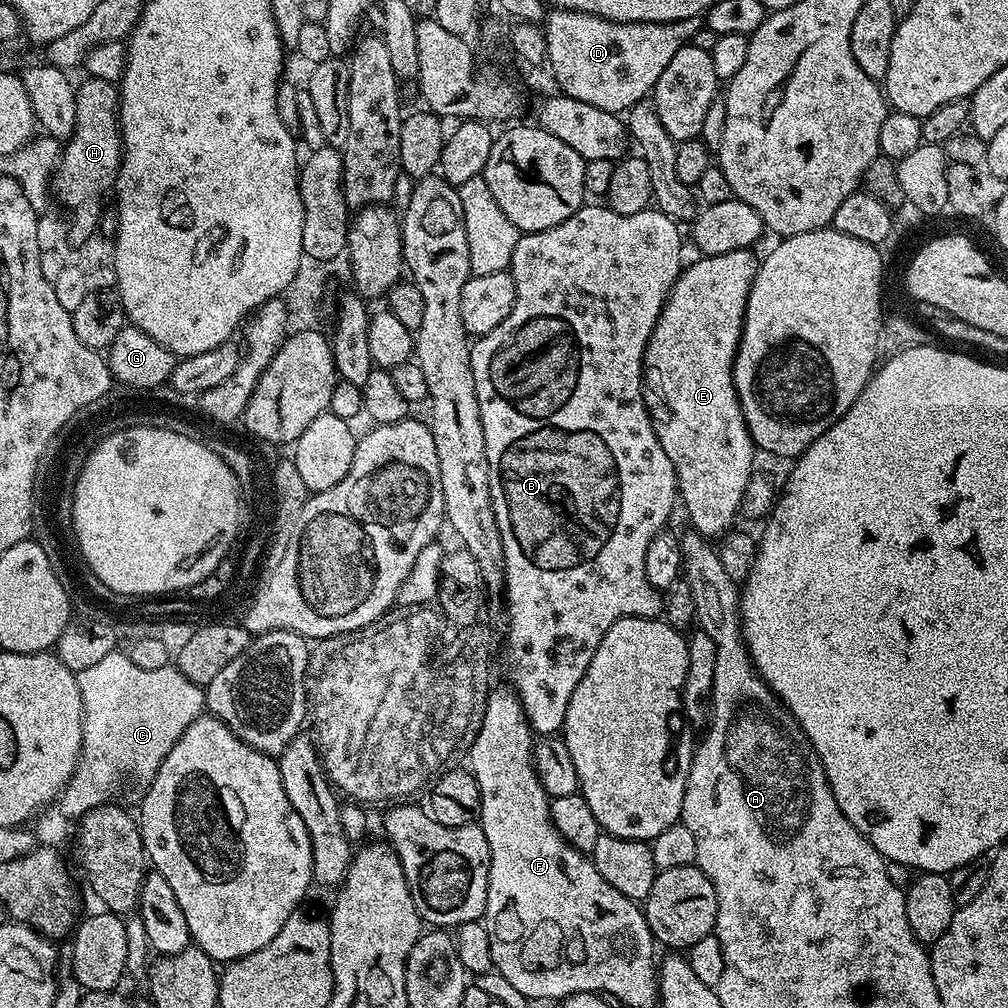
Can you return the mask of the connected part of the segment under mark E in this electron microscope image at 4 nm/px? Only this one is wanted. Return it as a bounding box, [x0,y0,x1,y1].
[644,248,758,538]

